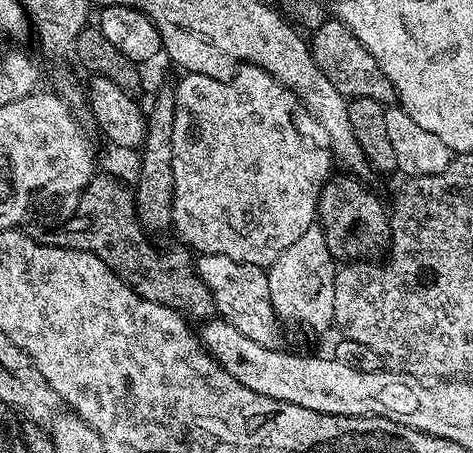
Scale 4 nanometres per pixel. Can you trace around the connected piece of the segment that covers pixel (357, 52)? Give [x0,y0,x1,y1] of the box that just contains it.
[309,17,395,105]

